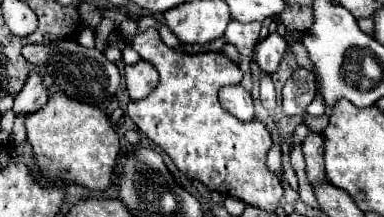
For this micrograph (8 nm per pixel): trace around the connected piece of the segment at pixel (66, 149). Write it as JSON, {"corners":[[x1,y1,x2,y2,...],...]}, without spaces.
{"corners":[[57,91,45,107,25,119,25,127,43,177,51,181,73,181,95,191,103,191,111,185,119,155,119,135,103,109,79,103,63,91]]}

